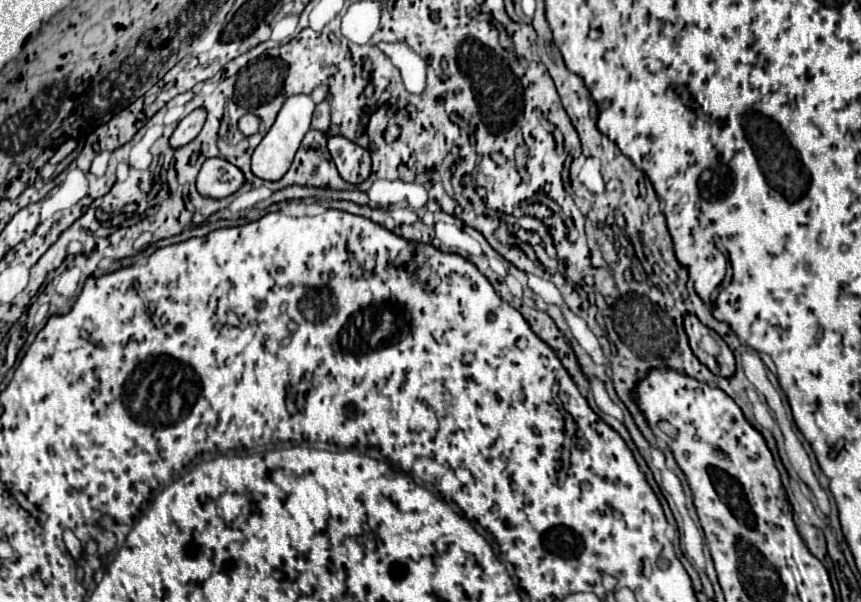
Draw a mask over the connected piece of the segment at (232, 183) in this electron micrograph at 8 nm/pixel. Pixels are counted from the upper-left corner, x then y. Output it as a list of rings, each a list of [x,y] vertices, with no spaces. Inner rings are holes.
[[[210,158],[200,168],[198,192],[208,198],[226,198],[234,194],[242,184],[242,172],[222,158]]]

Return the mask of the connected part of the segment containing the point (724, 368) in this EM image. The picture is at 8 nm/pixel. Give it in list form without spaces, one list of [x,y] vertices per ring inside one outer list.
[[[686,314],[684,330],[690,340],[694,356],[706,364],[714,374],[732,376],[736,370],[734,354],[726,346],[726,342],[708,326],[704,326],[694,314]]]

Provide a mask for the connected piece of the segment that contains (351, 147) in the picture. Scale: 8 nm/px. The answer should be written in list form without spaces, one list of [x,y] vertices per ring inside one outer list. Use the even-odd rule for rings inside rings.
[[[328,138],[328,150],[336,164],[338,172],[350,184],[362,184],[372,172],[372,158],[366,148],[342,138]]]

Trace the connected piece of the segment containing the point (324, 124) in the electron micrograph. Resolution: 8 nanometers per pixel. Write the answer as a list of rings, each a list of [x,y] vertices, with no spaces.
[[[327,100],[320,102],[313,113],[311,126],[320,130],[320,132],[326,132],[328,126],[330,126],[330,105]]]

